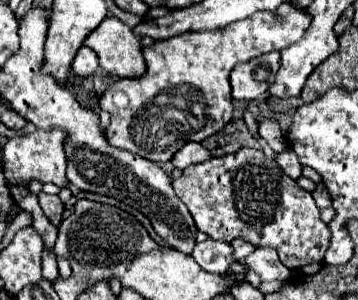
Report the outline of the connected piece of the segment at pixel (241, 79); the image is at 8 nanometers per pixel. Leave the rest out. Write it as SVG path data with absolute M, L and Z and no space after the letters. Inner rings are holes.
M270 52L234 66L230 74L234 100L258 100L274 84L280 68L280 52Z

